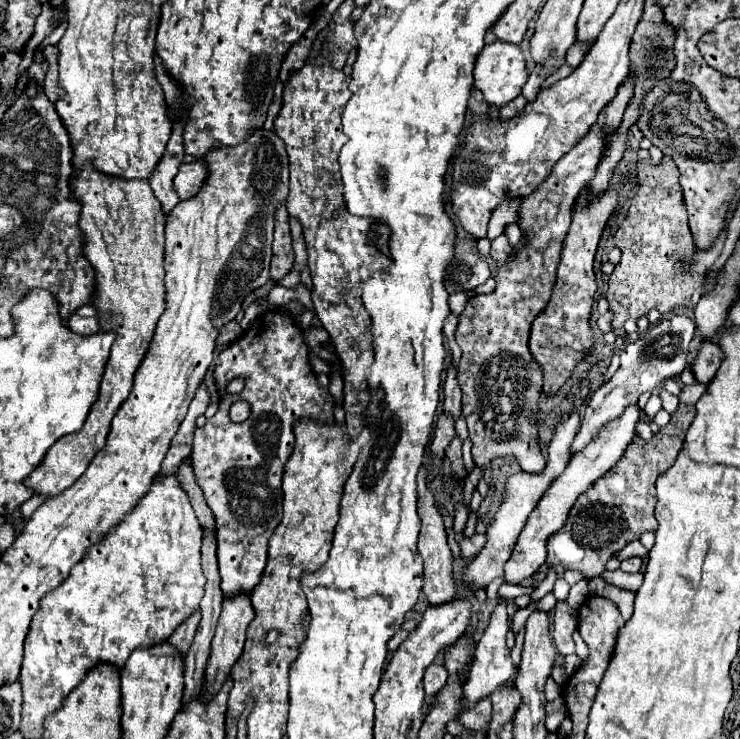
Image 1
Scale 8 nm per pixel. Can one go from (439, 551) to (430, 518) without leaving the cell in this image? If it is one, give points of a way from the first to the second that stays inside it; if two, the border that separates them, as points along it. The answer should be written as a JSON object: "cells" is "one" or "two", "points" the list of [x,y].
{"cells":"one","points":[[439,535]]}

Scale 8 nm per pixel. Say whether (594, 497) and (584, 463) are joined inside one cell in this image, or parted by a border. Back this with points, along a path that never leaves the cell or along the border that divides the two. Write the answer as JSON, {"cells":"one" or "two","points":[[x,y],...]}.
{"cells":"two","points":[[565,524],[577,498],[583,492],[586,492],[601,476],[609,472],[623,457],[623,454]]}

